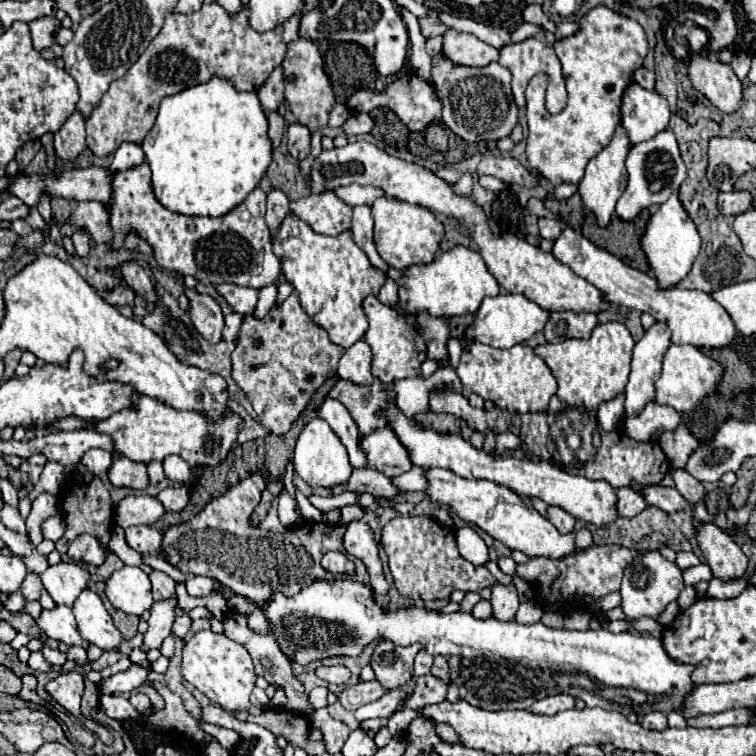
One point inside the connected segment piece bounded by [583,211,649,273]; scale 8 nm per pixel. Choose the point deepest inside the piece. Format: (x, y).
(623, 239)

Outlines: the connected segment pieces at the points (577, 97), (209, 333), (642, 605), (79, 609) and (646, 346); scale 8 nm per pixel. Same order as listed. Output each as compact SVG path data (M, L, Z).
M609 7L591 9L579 23L581 29L575 35L553 45L567 81L567 107L559 115L551 115L545 109L547 83L533 77L527 87L527 159L553 185L579 185L587 163L609 145L615 127L621 123L621 95L649 51L643 27Z
M177 276L177 282L184 287L184 293L189 297L189 319L197 333L207 339L209 343L219 343L221 341L221 331L223 331L223 313L221 307L215 299L209 295L197 293L195 289L185 287L183 276Z
M645 551L625 569L625 577L621 583L621 609L625 613L625 619L631 623L641 617L657 619L671 601L677 601L681 589L683 589L681 569L675 563L663 559L657 551Z
M85 589L77 597L73 613L83 639L89 641L91 645L97 645L103 651L115 651L121 643L125 643L125 637L113 625L111 615L103 607L103 601L95 591Z
M655 323L645 331L643 339L635 343L631 373L625 387L625 415L639 415L645 403L653 401L655 381L661 375L661 363L671 345L671 331L665 323Z

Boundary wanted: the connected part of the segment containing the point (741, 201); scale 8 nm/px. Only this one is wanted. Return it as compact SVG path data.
M747 191L719 193L717 205L723 215L739 215L739 213L745 213L747 209L751 209L751 195Z

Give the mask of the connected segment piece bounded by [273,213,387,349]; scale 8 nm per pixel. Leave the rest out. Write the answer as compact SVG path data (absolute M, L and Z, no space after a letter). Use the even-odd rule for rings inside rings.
M289 213L273 239L273 251L285 279L297 289L305 313L329 333L333 343L345 349L357 343L369 327L367 315L363 313L363 299L379 293L387 275L369 263L365 251L353 243L351 233L343 231L335 237L317 235L307 223Z

